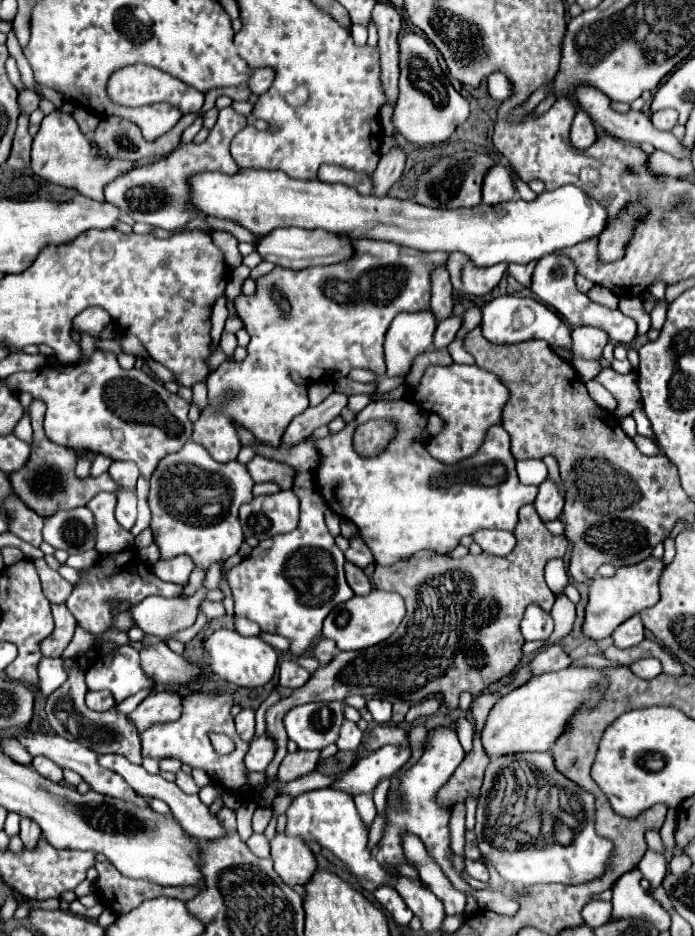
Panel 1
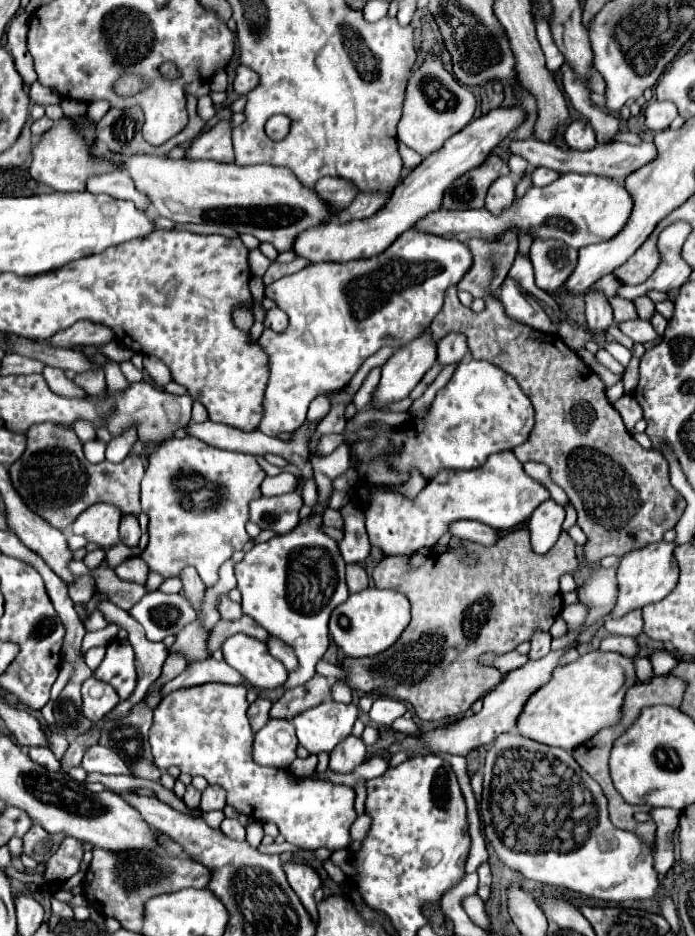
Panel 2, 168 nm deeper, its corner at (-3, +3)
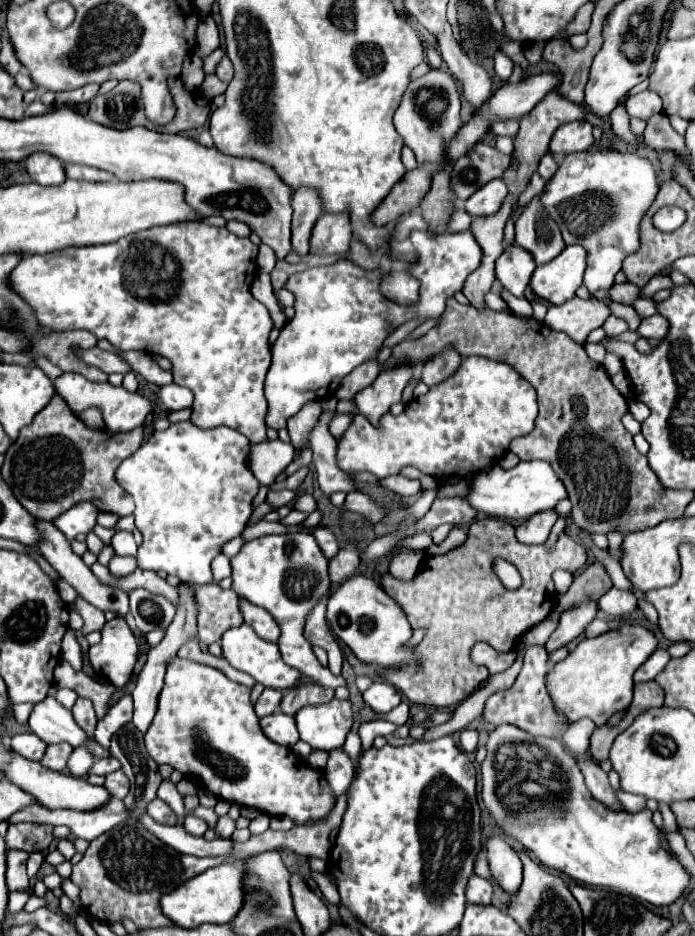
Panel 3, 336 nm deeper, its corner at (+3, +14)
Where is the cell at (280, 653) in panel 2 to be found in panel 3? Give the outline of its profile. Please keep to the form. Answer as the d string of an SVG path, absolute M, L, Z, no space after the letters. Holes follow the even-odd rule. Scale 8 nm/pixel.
M239 598L239 610L243 614L245 624L253 626L253 630L259 632L261 638L265 638L269 642L277 642L277 638L279 638L279 626L277 626L277 622L273 620L273 616L265 608L255 606L255 604L251 604L245 598Z

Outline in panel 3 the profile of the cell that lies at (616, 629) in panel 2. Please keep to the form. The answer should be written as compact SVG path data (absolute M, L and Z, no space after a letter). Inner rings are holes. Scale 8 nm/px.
M611 588L609 592L605 592L599 598L599 608L607 614L615 614L615 616L623 616L629 614L637 608L637 598L629 592L629 590L619 590L619 588Z

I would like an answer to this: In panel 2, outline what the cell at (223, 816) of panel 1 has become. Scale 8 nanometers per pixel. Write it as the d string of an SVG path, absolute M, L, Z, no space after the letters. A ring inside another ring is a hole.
M223 819L221 831L231 839L245 839L245 827L237 819Z

